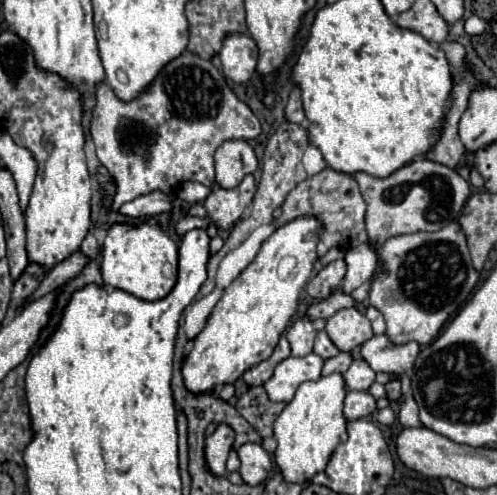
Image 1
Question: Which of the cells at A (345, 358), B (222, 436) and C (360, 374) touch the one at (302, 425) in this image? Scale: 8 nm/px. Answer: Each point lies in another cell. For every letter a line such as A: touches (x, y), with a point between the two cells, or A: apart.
A: touches (331, 373)
B: apart
C: touches (345, 382)

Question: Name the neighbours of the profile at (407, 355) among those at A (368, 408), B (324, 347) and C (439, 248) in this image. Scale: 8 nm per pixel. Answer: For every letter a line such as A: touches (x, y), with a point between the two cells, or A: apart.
A: apart
B: apart
C: touches (401, 343)

